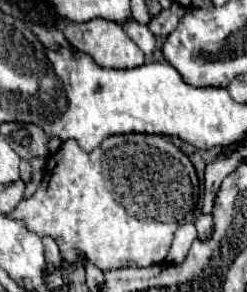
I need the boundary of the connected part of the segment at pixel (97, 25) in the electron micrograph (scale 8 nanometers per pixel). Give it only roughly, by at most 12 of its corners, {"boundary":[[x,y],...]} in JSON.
{"boundary":[[69,22],[65,38],[103,68],[137,68],[145,54],[117,22]]}

